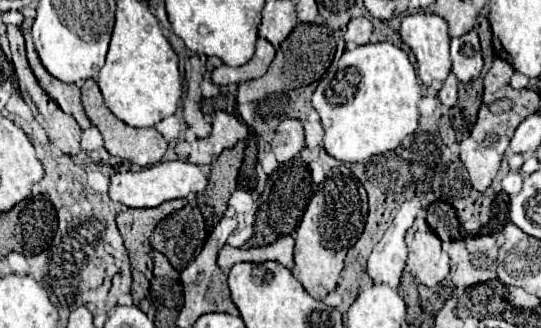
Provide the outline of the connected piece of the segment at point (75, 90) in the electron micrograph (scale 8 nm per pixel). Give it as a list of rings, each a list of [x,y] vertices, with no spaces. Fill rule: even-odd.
[[[24,18],[22,22],[22,34],[24,34],[24,40],[26,40],[26,56],[28,56],[28,62],[30,62],[30,68],[36,76],[36,80],[40,80],[40,86],[44,88],[44,92],[48,92],[48,96],[52,96],[52,100],[58,102],[58,106],[76,118],[80,128],[88,128],[92,126],[90,120],[86,118],[84,110],[82,110],[82,104],[80,104],[80,89],[76,84],[64,84],[60,80],[56,80],[52,74],[46,72],[46,68],[42,66],[36,50],[34,50],[34,44],[32,44],[32,36],[30,36],[30,26],[32,26],[32,18]]]

